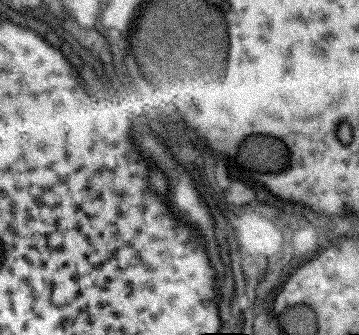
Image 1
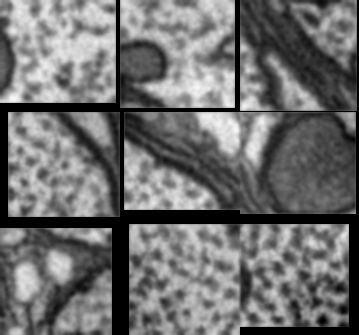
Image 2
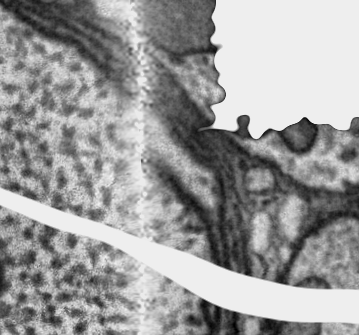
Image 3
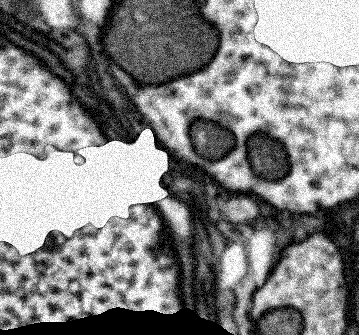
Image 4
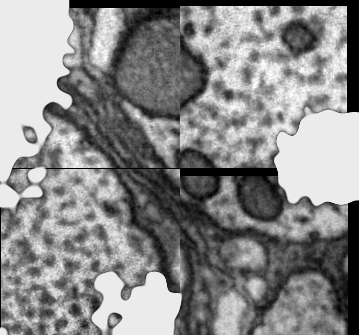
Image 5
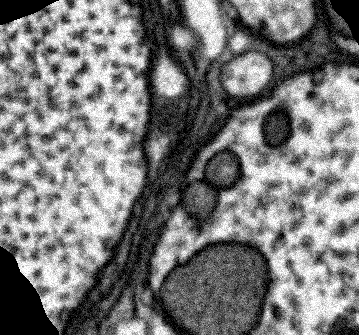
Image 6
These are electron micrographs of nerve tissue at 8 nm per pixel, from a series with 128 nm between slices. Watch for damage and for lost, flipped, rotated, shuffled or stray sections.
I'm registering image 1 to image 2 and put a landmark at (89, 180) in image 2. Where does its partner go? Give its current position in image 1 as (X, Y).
(177, 268)

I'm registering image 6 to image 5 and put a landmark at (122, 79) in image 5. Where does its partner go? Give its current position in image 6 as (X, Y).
(177, 291)

